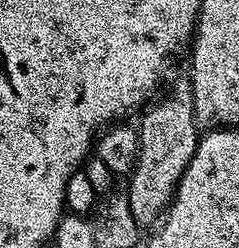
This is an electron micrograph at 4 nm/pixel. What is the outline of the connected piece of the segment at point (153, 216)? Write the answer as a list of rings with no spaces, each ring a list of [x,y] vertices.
[[[190,78],[173,80],[167,96],[158,99],[142,112],[143,120],[137,123],[139,152],[135,167],[126,180],[125,194],[129,209],[133,209],[133,221],[137,221],[140,229],[147,229],[150,223],[158,224],[164,218],[189,161],[193,161],[193,153],[201,138],[201,124],[195,117],[195,98]]]

